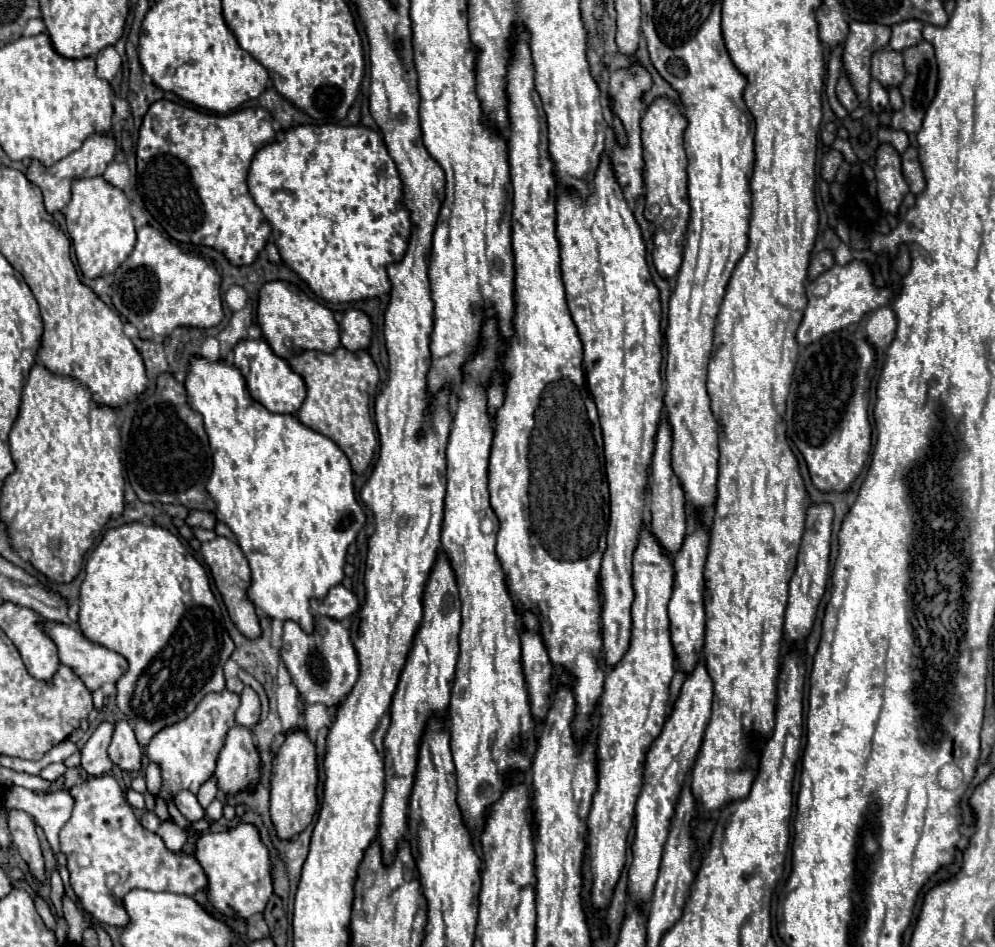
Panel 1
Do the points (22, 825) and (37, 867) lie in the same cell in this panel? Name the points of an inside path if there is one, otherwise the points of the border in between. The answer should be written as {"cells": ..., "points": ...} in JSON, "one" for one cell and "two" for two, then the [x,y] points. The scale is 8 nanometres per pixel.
{"cells":"one","points":[[29,835]]}

